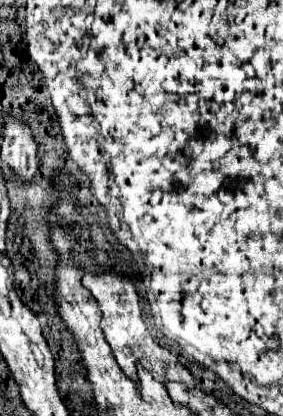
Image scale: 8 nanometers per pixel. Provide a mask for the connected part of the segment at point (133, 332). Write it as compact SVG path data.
M101 272L99 276L85 276L83 278L83 286L91 292L93 300L99 304L101 312L103 312L103 320L101 320L101 330L105 334L107 344L111 346L111 352L117 360L117 364L123 368L123 372L127 376L135 378L135 364L139 362L141 366L145 366L155 380L159 382L167 382L167 380L177 380L177 382L185 382L187 386L193 386L193 376L191 372L177 360L177 356L173 356L169 350L161 348L151 334L147 332L147 326L141 318L141 308L139 308L139 296L137 290L133 286L131 280L125 280L121 276L117 276L115 280L107 278L105 272Z

